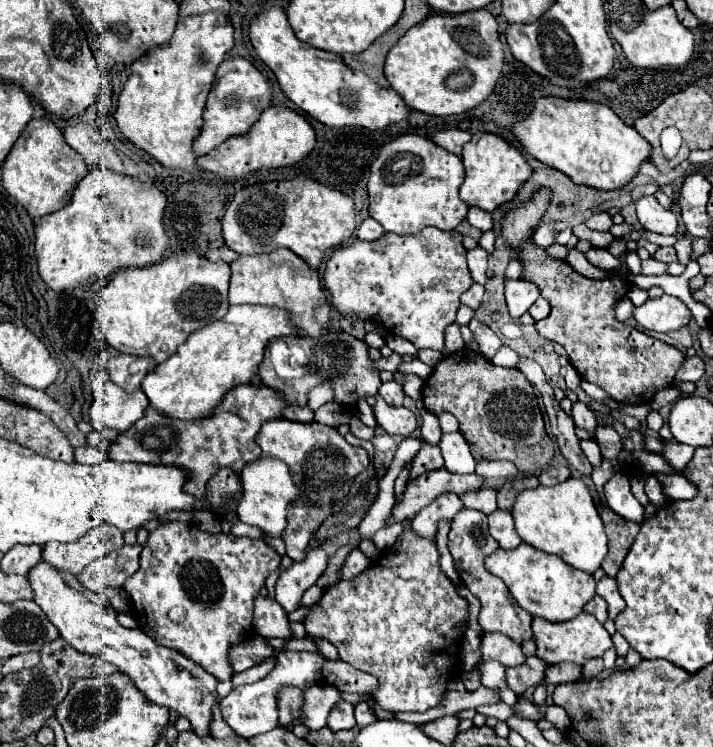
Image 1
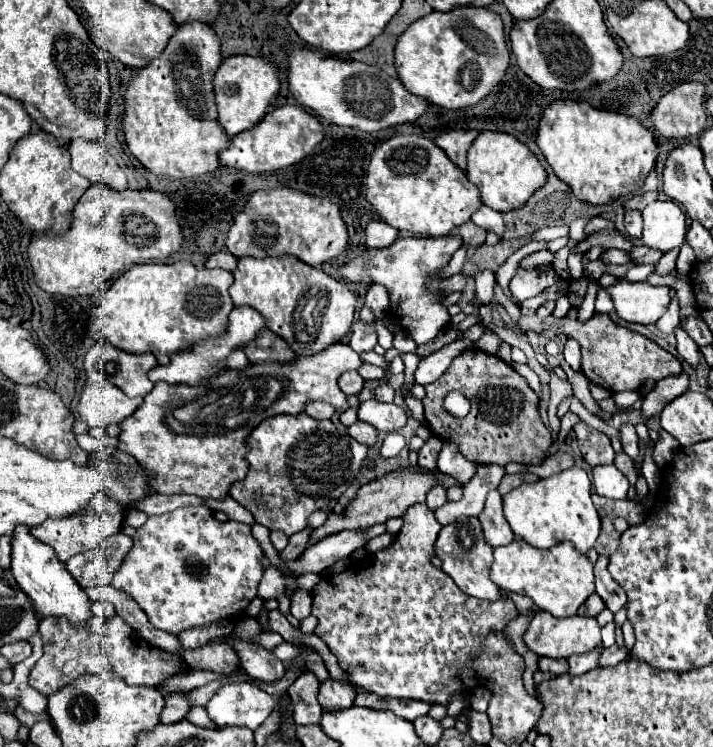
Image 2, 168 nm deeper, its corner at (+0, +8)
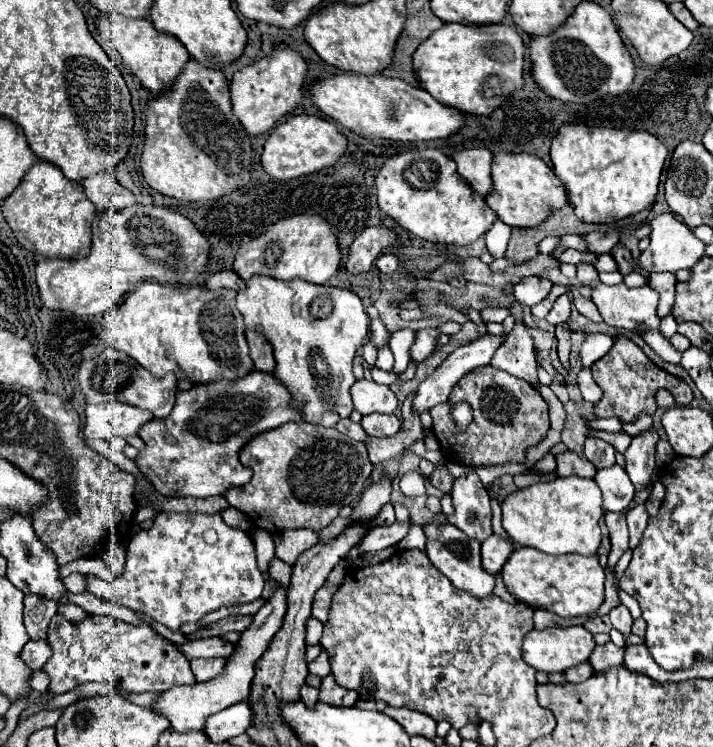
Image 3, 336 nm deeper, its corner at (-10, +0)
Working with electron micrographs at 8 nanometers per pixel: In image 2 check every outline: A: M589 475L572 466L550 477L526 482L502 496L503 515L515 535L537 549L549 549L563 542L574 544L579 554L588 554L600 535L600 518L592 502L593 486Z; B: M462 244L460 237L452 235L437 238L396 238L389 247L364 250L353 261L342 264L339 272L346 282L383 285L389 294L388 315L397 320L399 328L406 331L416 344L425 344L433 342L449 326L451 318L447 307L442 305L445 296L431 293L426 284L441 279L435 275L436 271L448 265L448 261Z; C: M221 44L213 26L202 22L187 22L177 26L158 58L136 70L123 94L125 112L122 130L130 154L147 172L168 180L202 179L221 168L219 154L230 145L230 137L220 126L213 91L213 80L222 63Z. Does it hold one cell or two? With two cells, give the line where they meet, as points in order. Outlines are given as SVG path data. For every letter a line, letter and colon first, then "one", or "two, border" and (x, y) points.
A: one
B: one
C: one

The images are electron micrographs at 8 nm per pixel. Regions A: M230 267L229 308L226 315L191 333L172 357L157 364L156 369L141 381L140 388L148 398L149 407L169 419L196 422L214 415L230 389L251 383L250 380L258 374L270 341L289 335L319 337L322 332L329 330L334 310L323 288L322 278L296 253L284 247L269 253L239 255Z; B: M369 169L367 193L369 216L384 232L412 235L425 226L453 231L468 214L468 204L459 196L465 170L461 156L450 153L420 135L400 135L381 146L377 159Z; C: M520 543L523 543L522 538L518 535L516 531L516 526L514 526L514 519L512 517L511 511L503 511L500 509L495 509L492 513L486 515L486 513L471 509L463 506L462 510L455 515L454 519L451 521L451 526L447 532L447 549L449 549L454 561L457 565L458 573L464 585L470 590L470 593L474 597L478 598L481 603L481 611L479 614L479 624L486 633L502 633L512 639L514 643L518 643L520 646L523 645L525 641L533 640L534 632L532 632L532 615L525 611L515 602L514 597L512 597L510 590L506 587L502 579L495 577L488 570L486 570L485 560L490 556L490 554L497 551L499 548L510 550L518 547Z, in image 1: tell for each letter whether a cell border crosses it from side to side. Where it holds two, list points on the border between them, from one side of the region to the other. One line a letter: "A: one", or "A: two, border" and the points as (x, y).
A: two, border (229, 304), (266, 304), (285, 308), (302, 334)
B: one
C: two, border (488, 515), (486, 521), (489, 534), (498, 543), (499, 547)

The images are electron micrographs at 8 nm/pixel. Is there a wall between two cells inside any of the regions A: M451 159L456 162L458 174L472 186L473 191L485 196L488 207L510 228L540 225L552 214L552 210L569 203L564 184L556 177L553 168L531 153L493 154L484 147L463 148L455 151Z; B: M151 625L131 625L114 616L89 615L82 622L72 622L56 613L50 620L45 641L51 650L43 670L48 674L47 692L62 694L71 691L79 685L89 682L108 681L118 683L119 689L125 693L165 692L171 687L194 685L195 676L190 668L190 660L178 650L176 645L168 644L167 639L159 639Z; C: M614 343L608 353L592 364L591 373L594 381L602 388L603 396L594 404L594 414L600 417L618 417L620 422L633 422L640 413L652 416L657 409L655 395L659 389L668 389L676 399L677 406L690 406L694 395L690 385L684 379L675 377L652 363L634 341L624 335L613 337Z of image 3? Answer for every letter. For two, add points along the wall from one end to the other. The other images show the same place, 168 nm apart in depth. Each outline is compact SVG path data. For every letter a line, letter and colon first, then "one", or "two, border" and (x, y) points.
A: two, border (493, 154), (490, 163), (491, 188), (485, 195)
B: one
C: one

